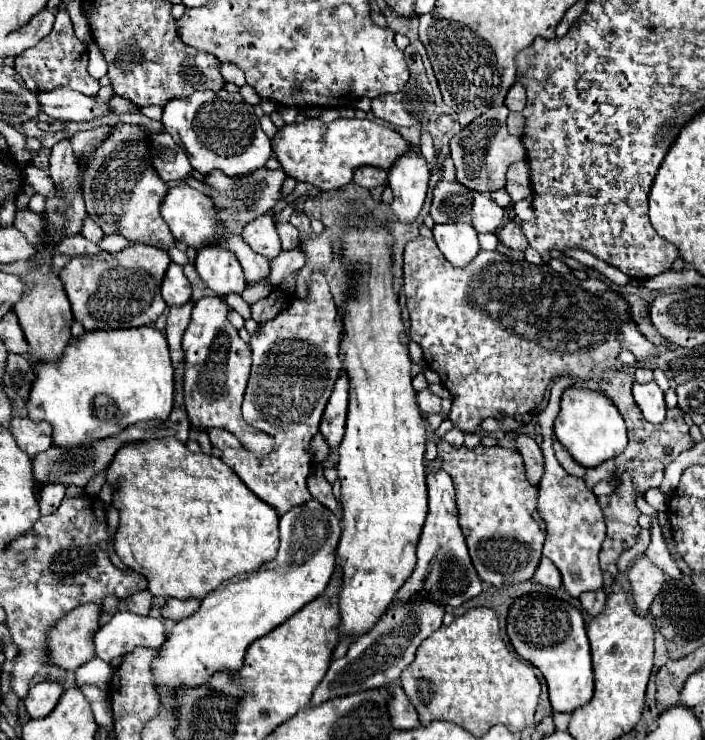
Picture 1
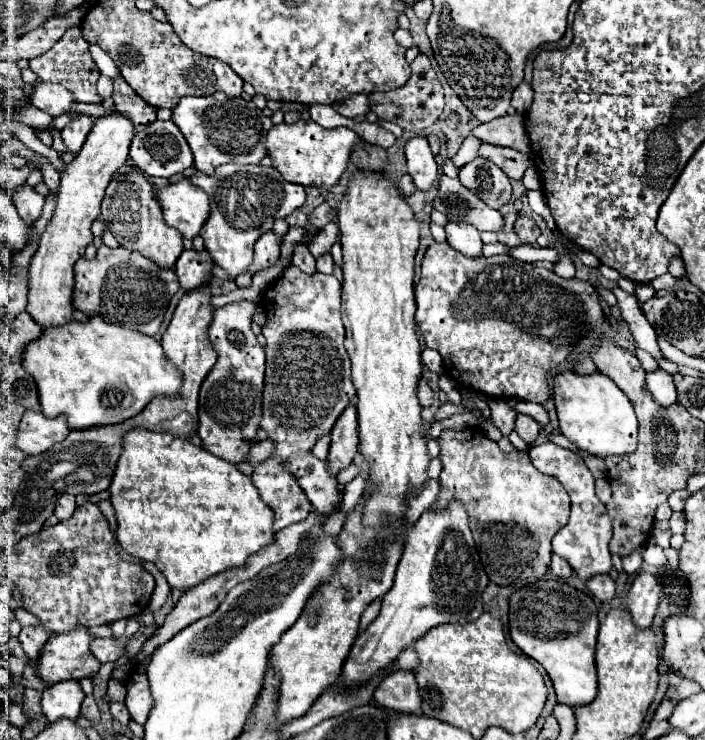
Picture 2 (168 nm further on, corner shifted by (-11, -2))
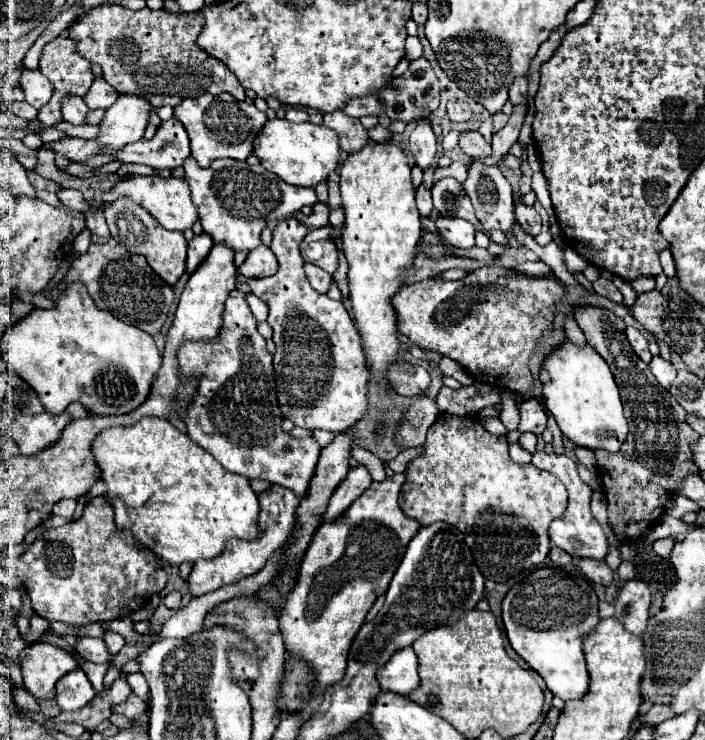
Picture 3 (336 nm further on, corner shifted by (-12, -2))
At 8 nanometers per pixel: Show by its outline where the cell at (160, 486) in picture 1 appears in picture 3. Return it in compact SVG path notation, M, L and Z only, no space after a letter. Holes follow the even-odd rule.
M140 418L134 426L126 426L126 428L110 428L100 432L100 436L96 436L94 444L92 444L92 452L96 458L98 468L102 470L102 480L108 484L108 494L106 496L116 496L112 500L114 512L116 512L116 526L118 528L130 528L132 534L136 536L136 540L140 540L146 548L150 548L158 558L168 560L172 566L182 564L184 560L188 562L196 562L200 558L214 558L224 550L224 544L230 538L242 538L242 540L252 540L258 536L258 512L260 512L260 504L258 504L258 496L256 492L250 488L248 478L228 472L220 462L216 462L204 448L200 448L196 442L190 440L188 434L180 432L176 426L172 426L168 420L164 418Z

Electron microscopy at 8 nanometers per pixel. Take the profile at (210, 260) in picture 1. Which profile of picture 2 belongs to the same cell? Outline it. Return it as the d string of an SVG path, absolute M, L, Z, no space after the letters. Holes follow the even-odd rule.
M223 164L213 176L195 172L191 182L211 196L211 216L203 226L201 236L211 260L229 274L229 280L235 280L239 274L249 270L255 240L271 230L277 218L287 218L289 212L301 208L307 198L301 184L287 182L279 170L267 166Z

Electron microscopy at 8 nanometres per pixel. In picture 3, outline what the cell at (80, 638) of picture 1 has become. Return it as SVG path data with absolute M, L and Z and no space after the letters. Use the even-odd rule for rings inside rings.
M34 642L20 652L20 666L26 690L36 698L54 698L60 676L76 668L70 652L48 642Z

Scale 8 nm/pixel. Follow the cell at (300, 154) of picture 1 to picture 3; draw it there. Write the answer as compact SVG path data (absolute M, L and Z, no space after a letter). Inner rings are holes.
M286 118L268 120L254 140L254 156L260 164L294 186L316 186L328 178L330 172L338 168L338 136L328 126L316 126L312 122L292 124Z

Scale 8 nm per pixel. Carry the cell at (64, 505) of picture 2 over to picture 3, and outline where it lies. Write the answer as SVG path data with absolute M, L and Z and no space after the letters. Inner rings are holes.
M60 500L60 502L52 508L52 514L62 516L62 518L72 518L74 510L76 510L76 500Z

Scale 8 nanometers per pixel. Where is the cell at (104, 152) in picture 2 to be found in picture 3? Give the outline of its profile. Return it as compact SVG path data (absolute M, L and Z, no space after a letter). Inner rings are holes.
M120 94L118 100L106 110L104 122L100 124L102 148L120 150L130 142L142 140L144 130L150 122L152 104L136 94Z

